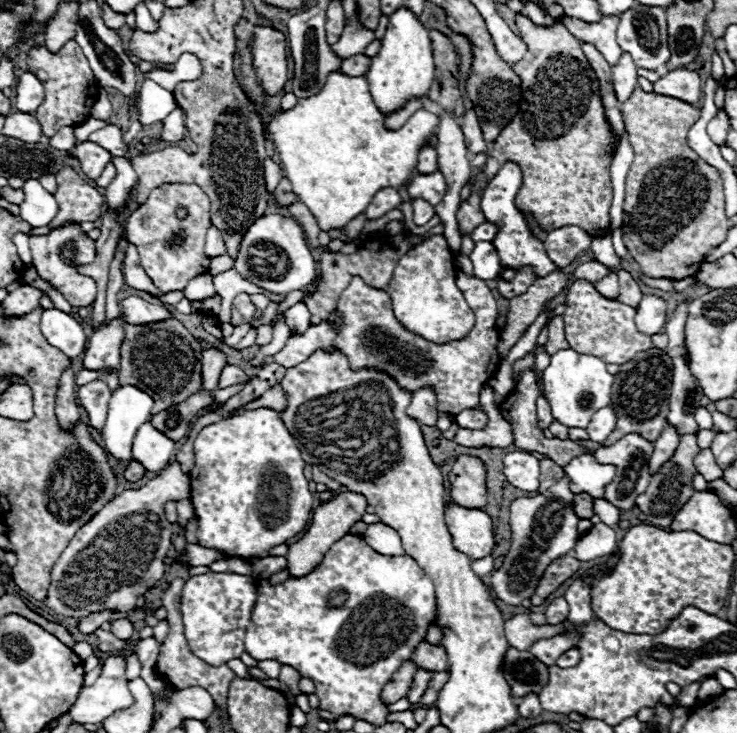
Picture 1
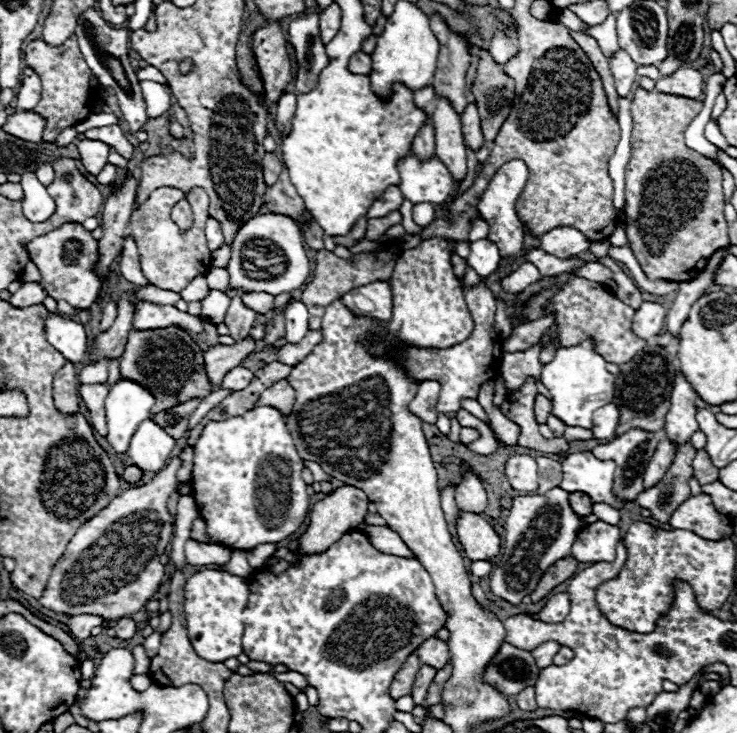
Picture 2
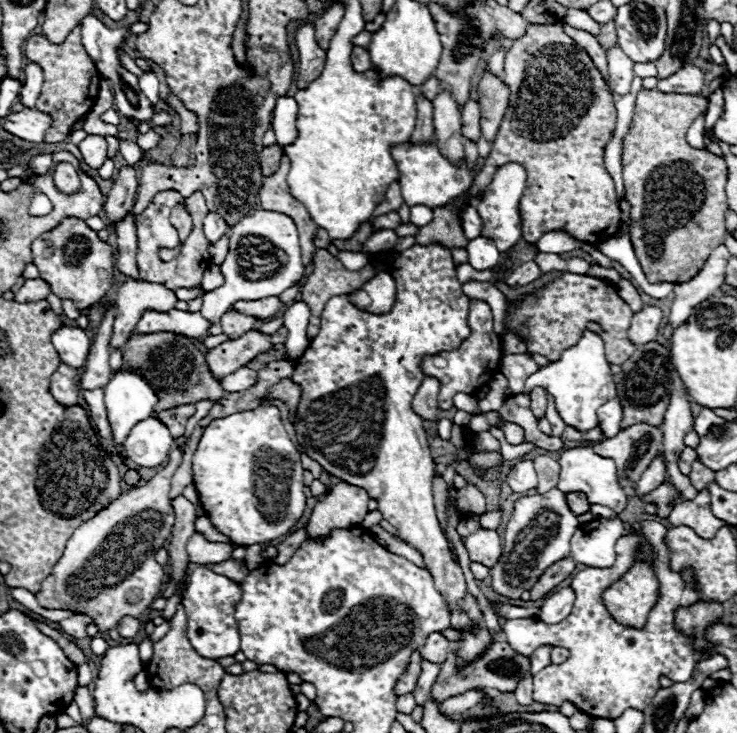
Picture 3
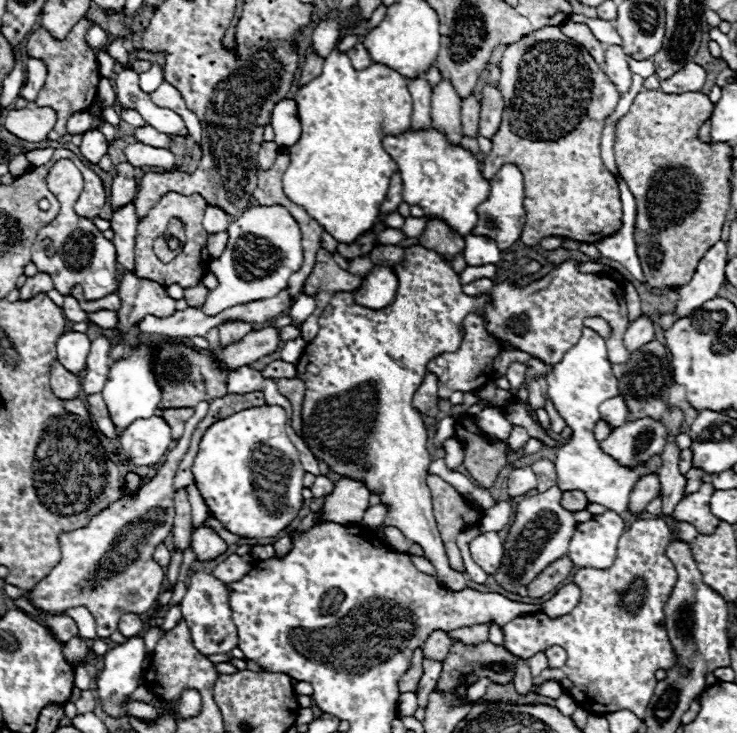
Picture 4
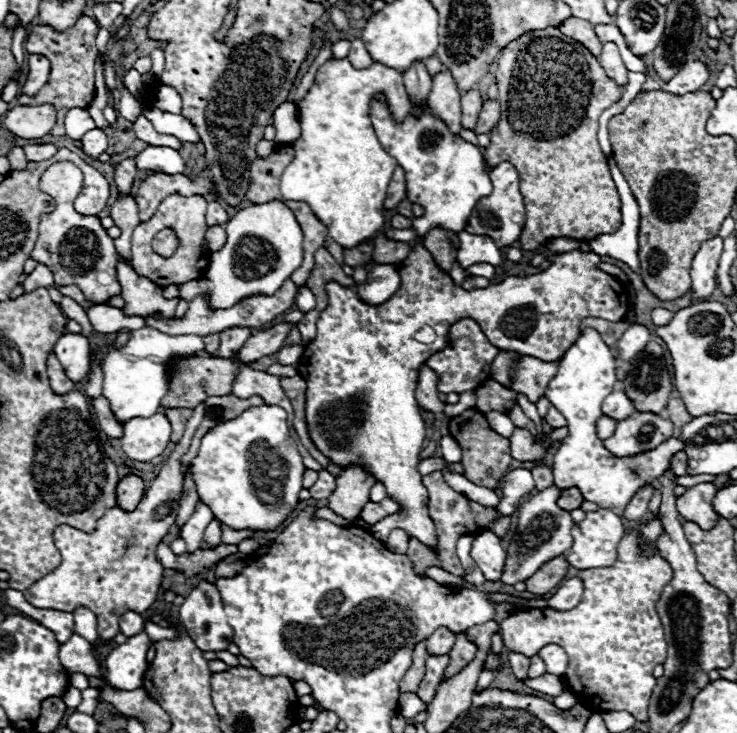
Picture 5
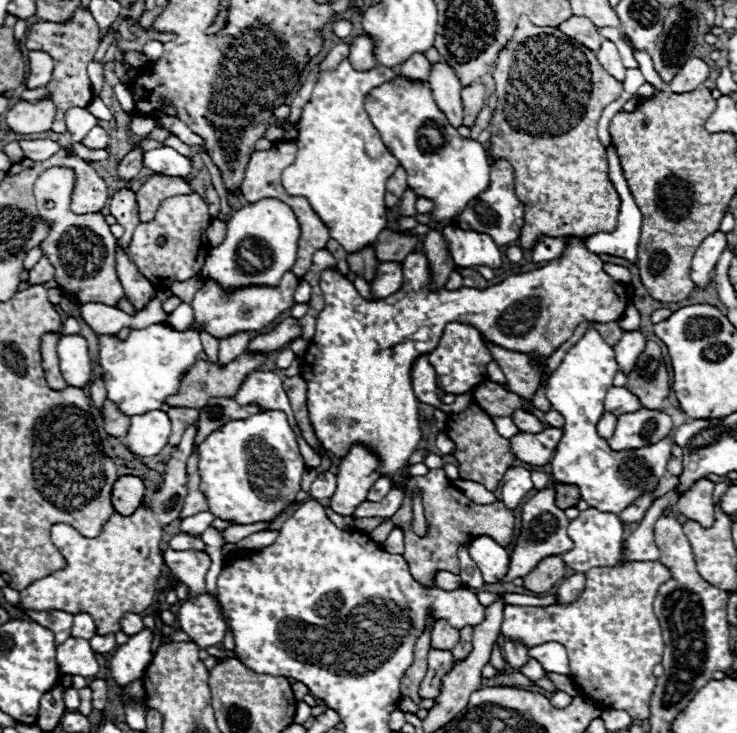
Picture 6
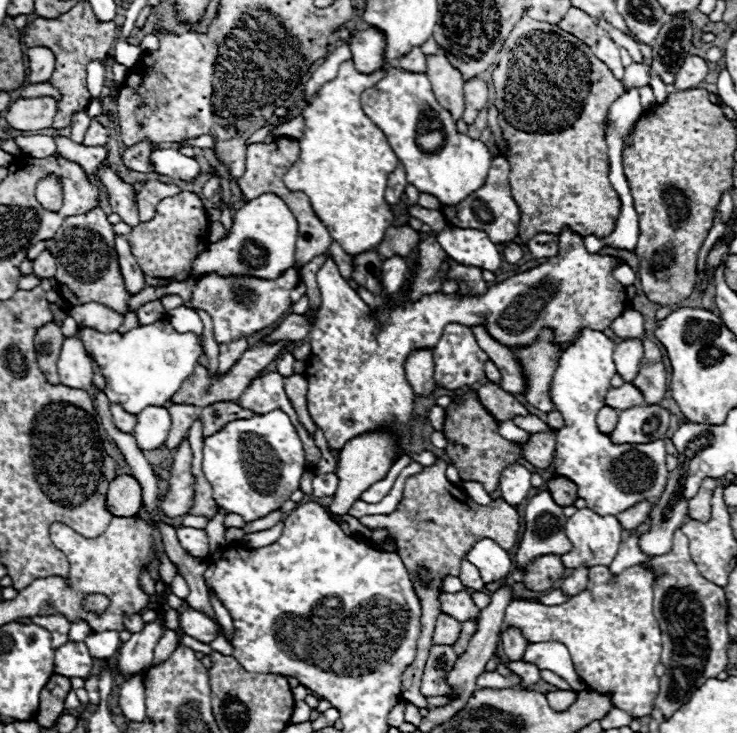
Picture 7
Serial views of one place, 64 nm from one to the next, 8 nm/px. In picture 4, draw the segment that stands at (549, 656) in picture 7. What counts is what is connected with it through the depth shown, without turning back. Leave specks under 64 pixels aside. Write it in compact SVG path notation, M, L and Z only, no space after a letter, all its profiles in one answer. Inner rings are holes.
M560 646L548 648L548 650L546 650L546 656L548 656L548 666L550 666L550 668L562 668L562 666L566 664L566 658L568 658L566 650L560 648Z

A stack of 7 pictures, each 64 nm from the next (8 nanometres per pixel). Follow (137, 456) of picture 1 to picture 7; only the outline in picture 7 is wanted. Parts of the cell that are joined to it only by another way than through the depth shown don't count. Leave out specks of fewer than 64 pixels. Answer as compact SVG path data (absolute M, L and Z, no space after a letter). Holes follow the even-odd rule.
M150 406L138 414L138 424L134 426L134 440L140 450L156 450L164 446L170 432L170 414L162 406Z

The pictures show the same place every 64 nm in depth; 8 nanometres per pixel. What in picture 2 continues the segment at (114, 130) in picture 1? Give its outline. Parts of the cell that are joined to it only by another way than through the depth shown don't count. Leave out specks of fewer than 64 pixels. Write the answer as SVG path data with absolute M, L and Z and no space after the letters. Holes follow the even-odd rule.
M118 124L104 126L104 128L94 128L94 130L92 130L92 138L94 138L94 140L102 140L102 142L108 144L108 146L114 146L114 148L118 150L118 154L124 156L126 160L130 160L132 154L134 154L132 144L128 142L128 138L124 136L124 132L120 130Z

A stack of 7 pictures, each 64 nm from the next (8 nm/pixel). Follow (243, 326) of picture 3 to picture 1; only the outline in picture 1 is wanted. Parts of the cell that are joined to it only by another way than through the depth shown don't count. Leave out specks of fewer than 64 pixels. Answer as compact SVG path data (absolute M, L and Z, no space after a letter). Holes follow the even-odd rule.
M238 294L236 298L234 298L234 306L232 306L232 326L238 326L238 324L242 324L242 322L246 322L246 320L252 320L254 318L254 312L256 312L256 308L254 308L254 304L252 304L252 300L250 300L250 294Z

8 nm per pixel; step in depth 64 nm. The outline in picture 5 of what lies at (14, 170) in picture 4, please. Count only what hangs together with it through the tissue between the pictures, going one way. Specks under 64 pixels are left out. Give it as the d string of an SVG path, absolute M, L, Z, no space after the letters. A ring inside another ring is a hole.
M18 146L10 150L8 160L10 160L10 170L22 170L22 168L26 168L26 164L28 164L28 160L26 160L26 156L24 156L24 150L18 148Z

